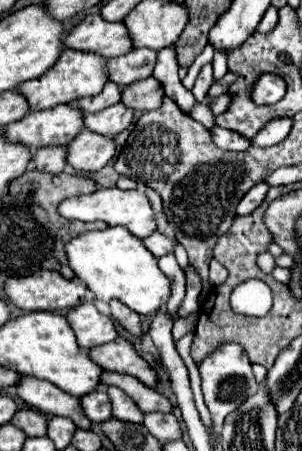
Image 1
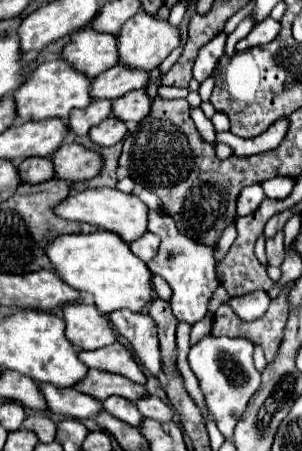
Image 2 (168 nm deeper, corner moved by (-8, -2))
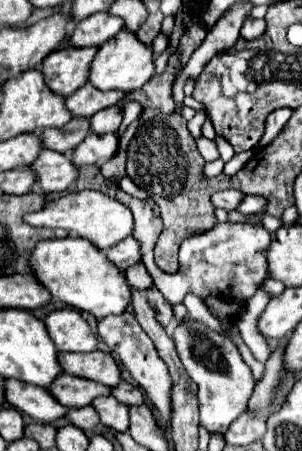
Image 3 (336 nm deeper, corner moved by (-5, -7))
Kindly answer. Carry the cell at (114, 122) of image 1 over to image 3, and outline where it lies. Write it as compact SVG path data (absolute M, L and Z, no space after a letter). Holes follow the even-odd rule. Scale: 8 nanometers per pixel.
M89 134L73 152L73 164L75 166L85 166L85 164L97 164L99 160L111 158L119 148L119 138L117 134L109 136L97 136Z

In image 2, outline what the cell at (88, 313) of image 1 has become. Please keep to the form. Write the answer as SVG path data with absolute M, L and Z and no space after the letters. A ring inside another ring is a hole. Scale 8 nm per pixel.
M68 303L64 307L64 321L66 337L78 349L100 349L116 341L108 319L94 305Z

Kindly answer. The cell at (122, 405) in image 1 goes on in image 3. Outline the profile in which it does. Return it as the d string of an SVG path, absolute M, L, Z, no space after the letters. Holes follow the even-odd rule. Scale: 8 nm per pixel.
M101 396L93 400L93 408L99 412L101 424L109 426L115 432L129 430L129 408L115 400L113 396Z

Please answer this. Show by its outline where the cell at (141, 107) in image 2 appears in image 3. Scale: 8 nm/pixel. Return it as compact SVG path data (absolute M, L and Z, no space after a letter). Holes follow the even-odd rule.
M117 106L103 108L95 116L91 116L91 132L95 134L107 134L107 132L117 132L119 124L123 122L123 110Z

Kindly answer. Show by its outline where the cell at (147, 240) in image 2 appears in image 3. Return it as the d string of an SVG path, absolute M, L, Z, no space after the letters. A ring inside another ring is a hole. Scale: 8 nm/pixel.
M129 236L123 242L109 248L107 256L109 256L109 260L113 260L113 264L127 270L129 266L141 262L141 244L137 244L137 240L133 240L133 236Z

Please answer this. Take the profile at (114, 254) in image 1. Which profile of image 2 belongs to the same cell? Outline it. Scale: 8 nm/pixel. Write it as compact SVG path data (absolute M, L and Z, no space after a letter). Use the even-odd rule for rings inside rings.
M96 231L88 235L60 235L46 245L46 255L54 267L54 273L70 287L90 293L100 313L108 315L116 309L144 311L156 297L150 287L150 269L136 255L132 255L126 241L110 231Z

